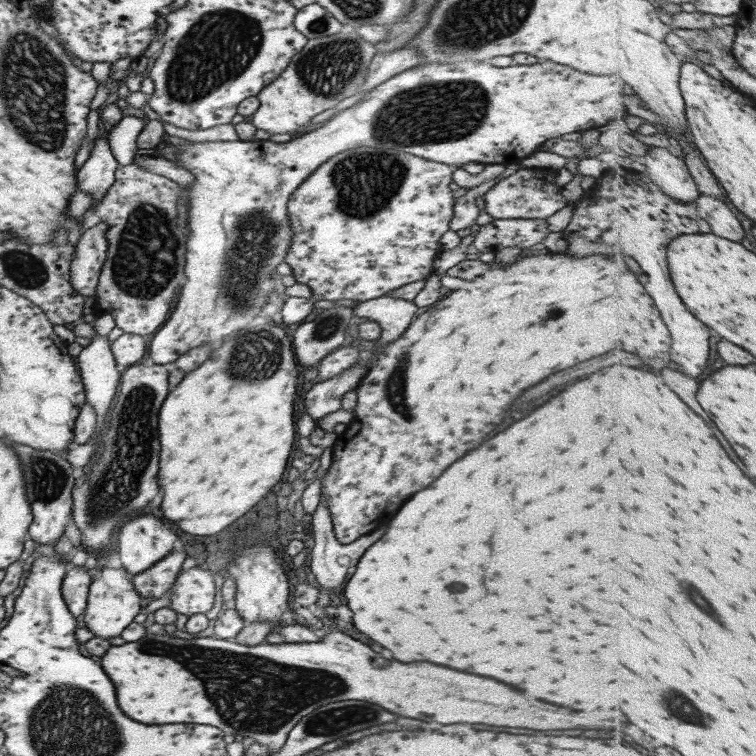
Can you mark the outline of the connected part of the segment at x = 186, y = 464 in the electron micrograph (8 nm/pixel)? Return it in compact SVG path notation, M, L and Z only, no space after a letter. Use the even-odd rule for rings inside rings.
M268 321L258 327L246 327L228 338L212 356L186 376L168 394L160 410L160 472L158 486L164 492L162 514L178 524L180 530L194 536L212 536L244 516L254 504L258 504L270 488L280 482L297 427L292 418L292 402L296 396L298 375L293 343L286 332ZM266 346L272 346L266 378Z

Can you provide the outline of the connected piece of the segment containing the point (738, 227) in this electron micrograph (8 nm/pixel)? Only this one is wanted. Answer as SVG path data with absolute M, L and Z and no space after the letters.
M702 195L697 202L701 209L702 218L712 224L714 234L726 236L734 242L742 242L746 238L746 230L744 230L742 222L738 220L734 210L726 202L710 195Z

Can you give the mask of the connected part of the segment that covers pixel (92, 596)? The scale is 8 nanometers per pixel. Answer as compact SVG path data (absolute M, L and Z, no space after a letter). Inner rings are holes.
M100 567L101 576L92 580L89 586L89 594L87 598L87 607L84 613L84 622L86 628L90 632L94 632L94 636L110 640L110 638L118 638L122 634L122 630L134 622L134 618L140 614L141 596L140 592L136 592L134 582L128 578L126 568L118 569Z

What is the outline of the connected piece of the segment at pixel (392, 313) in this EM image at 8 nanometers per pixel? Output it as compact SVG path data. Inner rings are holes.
M387 295L362 301L354 309L358 317L374 320L381 326L380 343L376 344L375 352L388 346L390 342L400 338L408 328L412 318L416 318L419 306L414 301Z

